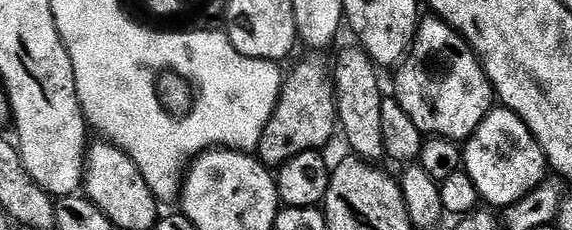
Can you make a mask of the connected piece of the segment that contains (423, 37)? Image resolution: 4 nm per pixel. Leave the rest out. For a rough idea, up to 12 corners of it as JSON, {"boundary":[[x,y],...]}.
{"boundary":[[422,18],[395,98],[426,137],[467,141],[495,107],[469,42]]}

